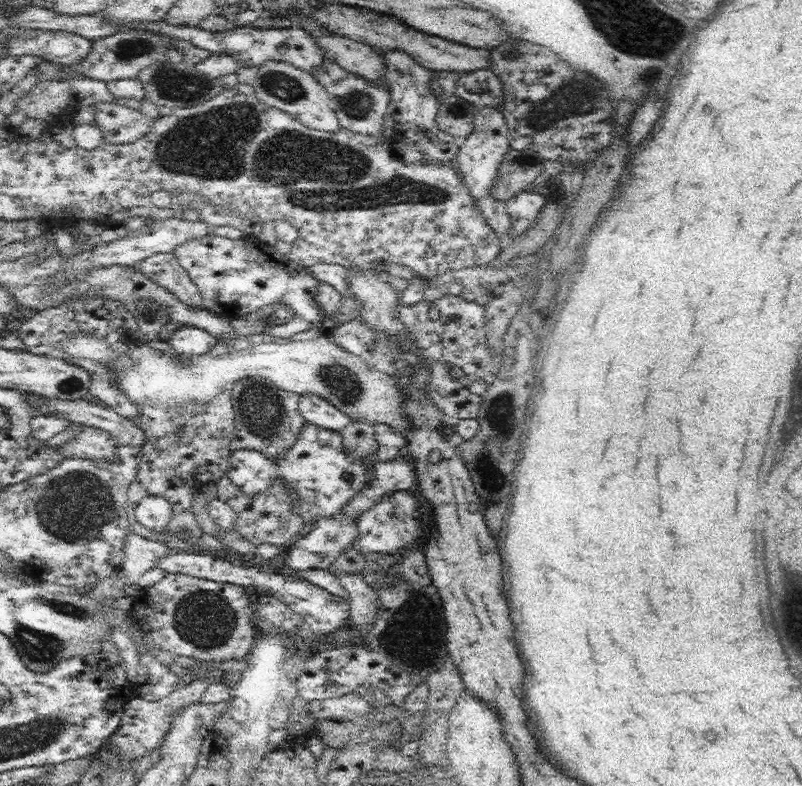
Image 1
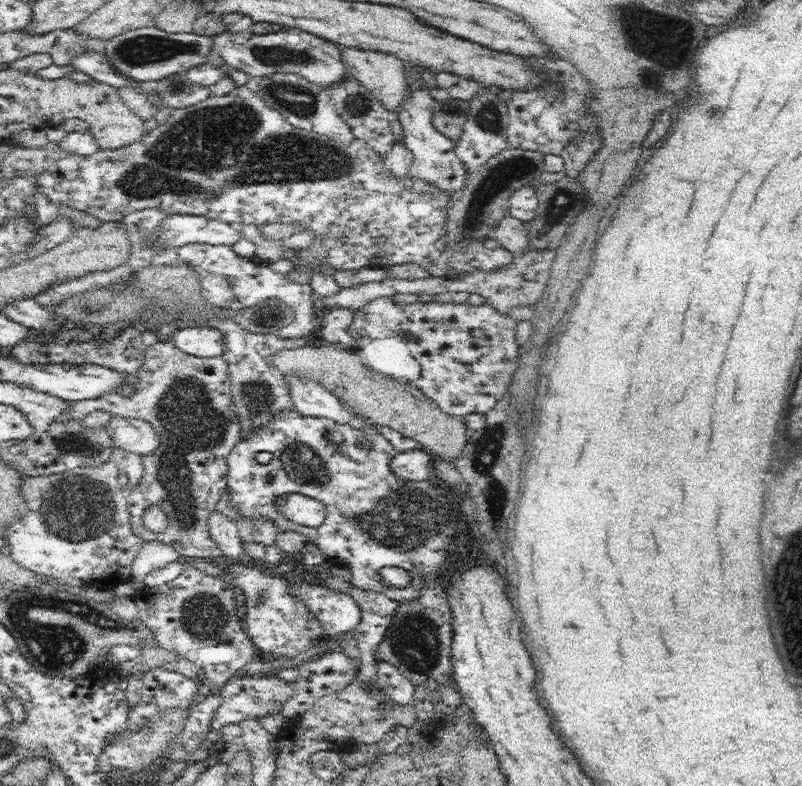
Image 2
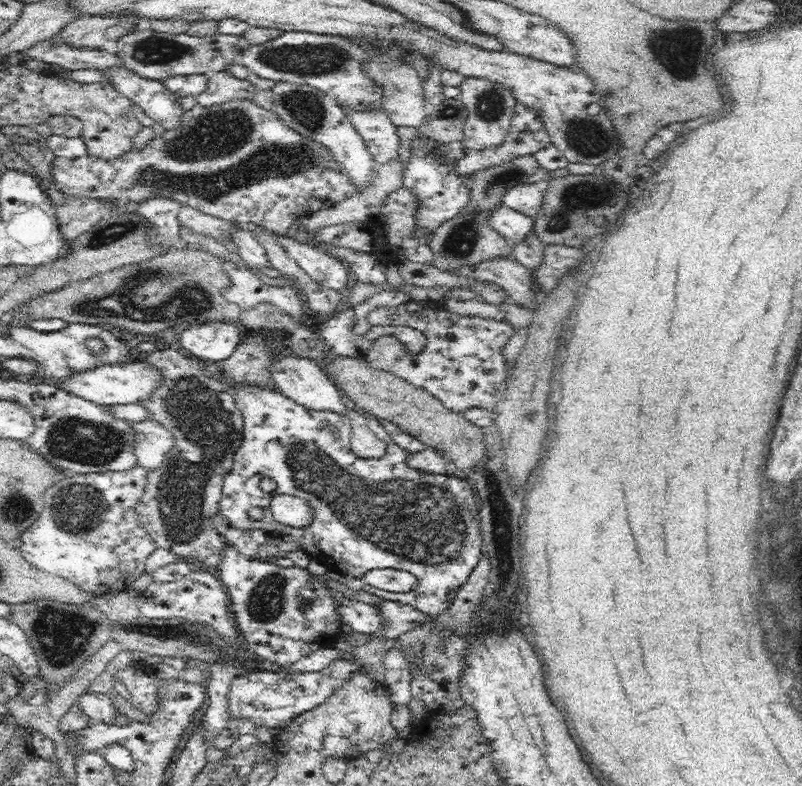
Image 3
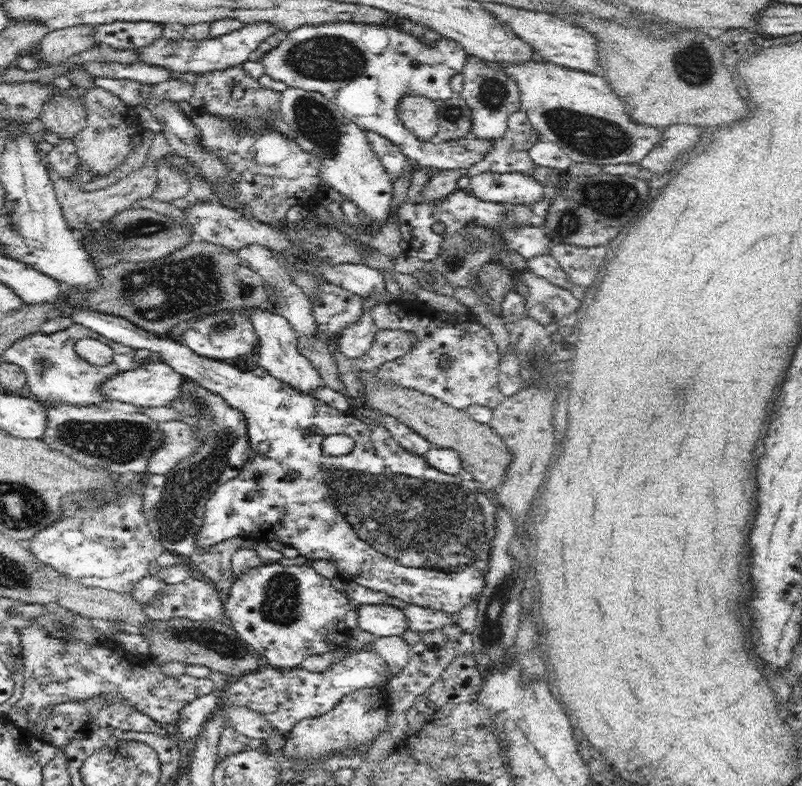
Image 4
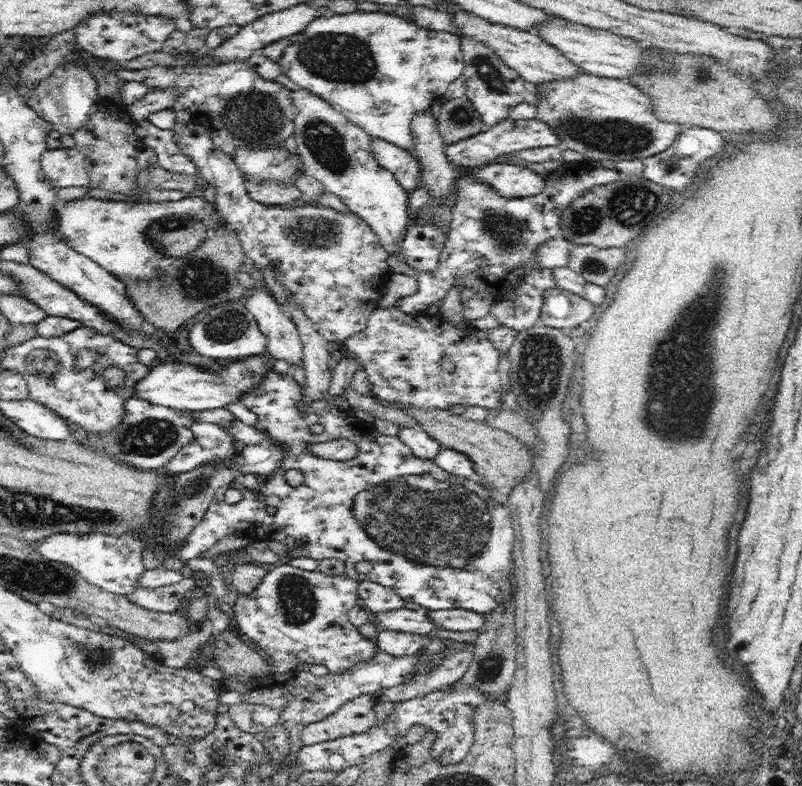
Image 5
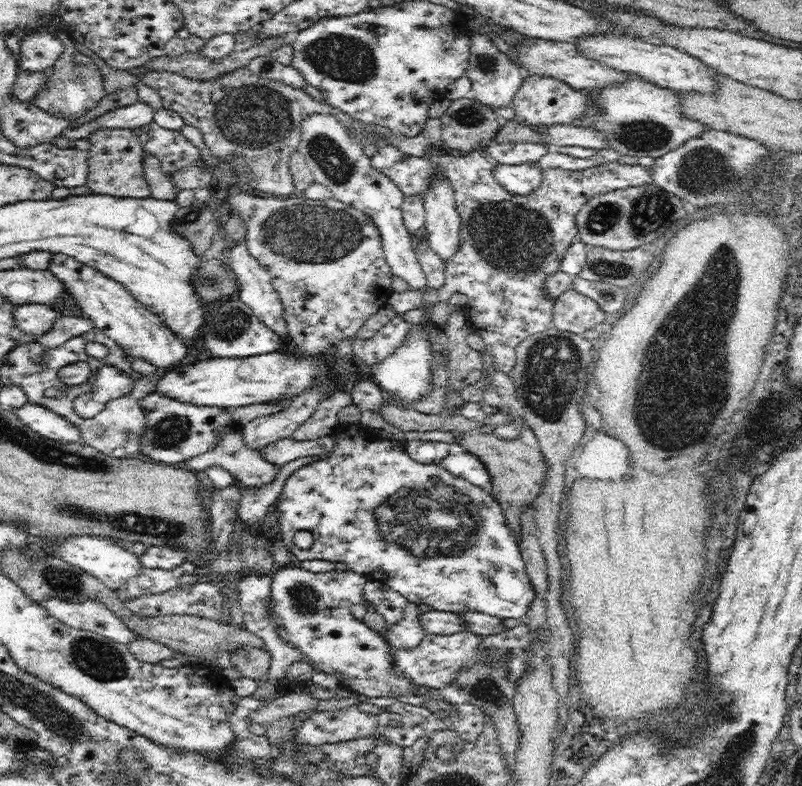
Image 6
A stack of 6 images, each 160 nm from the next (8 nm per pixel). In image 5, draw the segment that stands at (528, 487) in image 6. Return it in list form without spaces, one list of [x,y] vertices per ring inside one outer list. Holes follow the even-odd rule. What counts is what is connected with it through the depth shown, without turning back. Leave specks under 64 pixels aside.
[[[387,403],[414,418],[417,425],[437,440],[441,447],[449,447],[466,455],[473,466],[476,480],[494,500],[500,503],[507,501],[512,487],[518,484],[518,481],[522,480],[523,476],[530,471],[531,466],[535,464],[530,451],[518,439],[502,429],[494,429],[489,424],[480,424],[480,422],[465,418],[464,414],[454,414],[443,408],[425,409],[417,408],[412,404]]]

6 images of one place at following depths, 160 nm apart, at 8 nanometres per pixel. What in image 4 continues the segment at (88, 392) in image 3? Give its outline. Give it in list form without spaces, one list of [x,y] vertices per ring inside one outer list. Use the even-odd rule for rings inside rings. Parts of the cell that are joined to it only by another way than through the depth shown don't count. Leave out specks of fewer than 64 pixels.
[[[142,361],[133,369],[118,371],[102,380],[98,393],[102,400],[134,405],[136,408],[166,406],[179,396],[182,380],[186,379],[168,363],[162,361]]]

